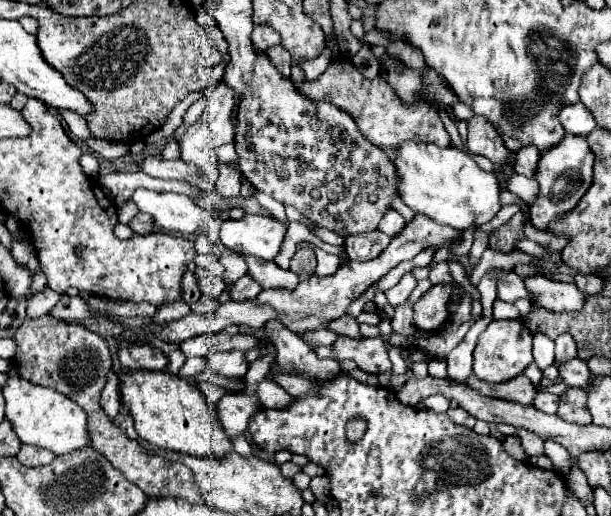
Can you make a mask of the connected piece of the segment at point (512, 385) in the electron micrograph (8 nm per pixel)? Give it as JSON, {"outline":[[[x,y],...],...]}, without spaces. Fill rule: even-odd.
{"outline":[[[523,374],[515,376],[513,380],[507,380],[505,384],[485,384],[483,380],[477,380],[475,376],[469,376],[465,380],[465,384],[475,388],[477,392],[481,392],[483,396],[511,400],[511,402],[519,402],[519,404],[525,404],[525,406],[533,406],[535,396],[539,394],[535,384]]]}

